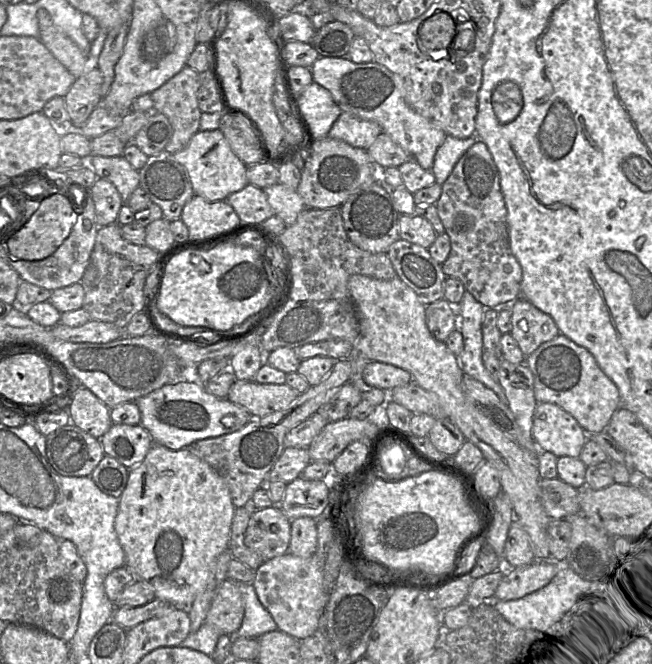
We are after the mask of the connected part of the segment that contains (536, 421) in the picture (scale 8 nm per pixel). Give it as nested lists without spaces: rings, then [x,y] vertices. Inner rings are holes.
[[[538,403],[533,415],[532,437],[539,451],[559,457],[579,458],[589,435],[578,421],[557,404]]]

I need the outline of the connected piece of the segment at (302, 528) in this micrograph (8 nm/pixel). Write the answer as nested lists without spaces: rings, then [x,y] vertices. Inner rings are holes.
[[[301,517],[291,520],[289,550],[294,556],[309,558],[317,549],[317,519]]]

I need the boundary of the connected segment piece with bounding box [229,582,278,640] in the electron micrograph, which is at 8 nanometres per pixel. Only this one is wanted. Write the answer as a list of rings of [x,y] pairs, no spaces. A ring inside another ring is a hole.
[[[236,582],[244,601],[245,611],[242,624],[235,634],[230,634],[232,640],[241,638],[258,638],[261,635],[277,630],[277,625],[271,614],[261,604],[253,584]]]

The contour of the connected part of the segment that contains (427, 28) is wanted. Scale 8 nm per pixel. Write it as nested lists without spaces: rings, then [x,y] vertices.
[[[439,11],[426,19],[419,29],[419,46],[430,50],[445,49],[455,38],[454,18]]]

